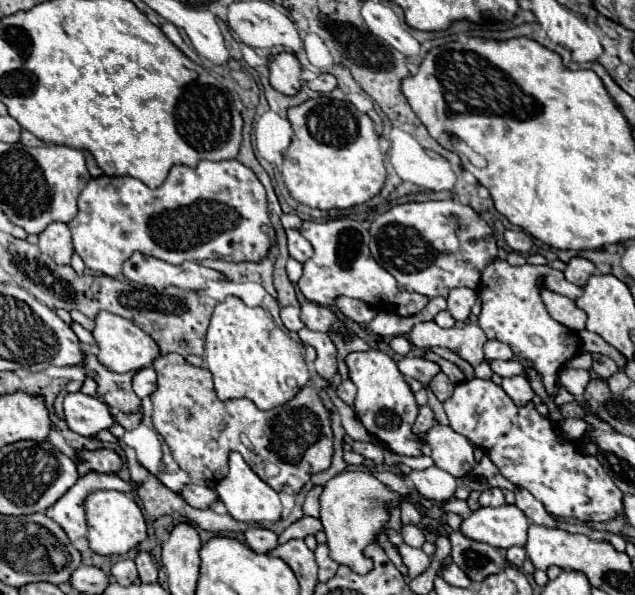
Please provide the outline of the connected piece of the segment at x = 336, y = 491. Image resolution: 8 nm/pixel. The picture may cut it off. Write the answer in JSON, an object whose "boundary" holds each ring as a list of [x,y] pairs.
{"boundary":[[[345,471],[335,475],[325,483],[325,489],[319,497],[321,503],[321,523],[327,535],[329,555],[333,561],[351,567],[355,573],[365,575],[371,571],[373,561],[365,559],[363,547],[373,543],[375,533],[387,525],[387,505],[399,507],[401,495],[381,485],[371,473],[365,471]]]}

